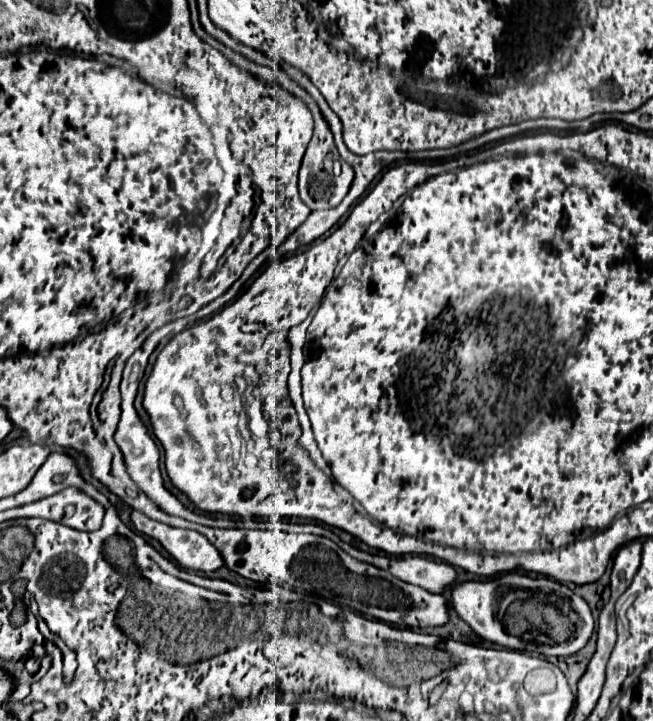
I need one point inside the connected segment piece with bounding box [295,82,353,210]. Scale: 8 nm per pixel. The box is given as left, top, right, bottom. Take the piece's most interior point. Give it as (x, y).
(324, 179)

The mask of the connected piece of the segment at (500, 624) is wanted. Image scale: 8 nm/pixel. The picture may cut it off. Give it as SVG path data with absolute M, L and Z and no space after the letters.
M509 572L487 582L463 582L453 588L451 602L481 638L519 652L571 656L589 642L595 628L589 604L567 586L545 576Z

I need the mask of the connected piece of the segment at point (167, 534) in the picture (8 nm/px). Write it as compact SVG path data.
M137 510L131 512L131 522L137 532L161 542L161 546L177 560L177 564L187 570L213 572L223 566L217 548L213 548L213 544L209 544L209 540L195 530L171 528L147 518Z

